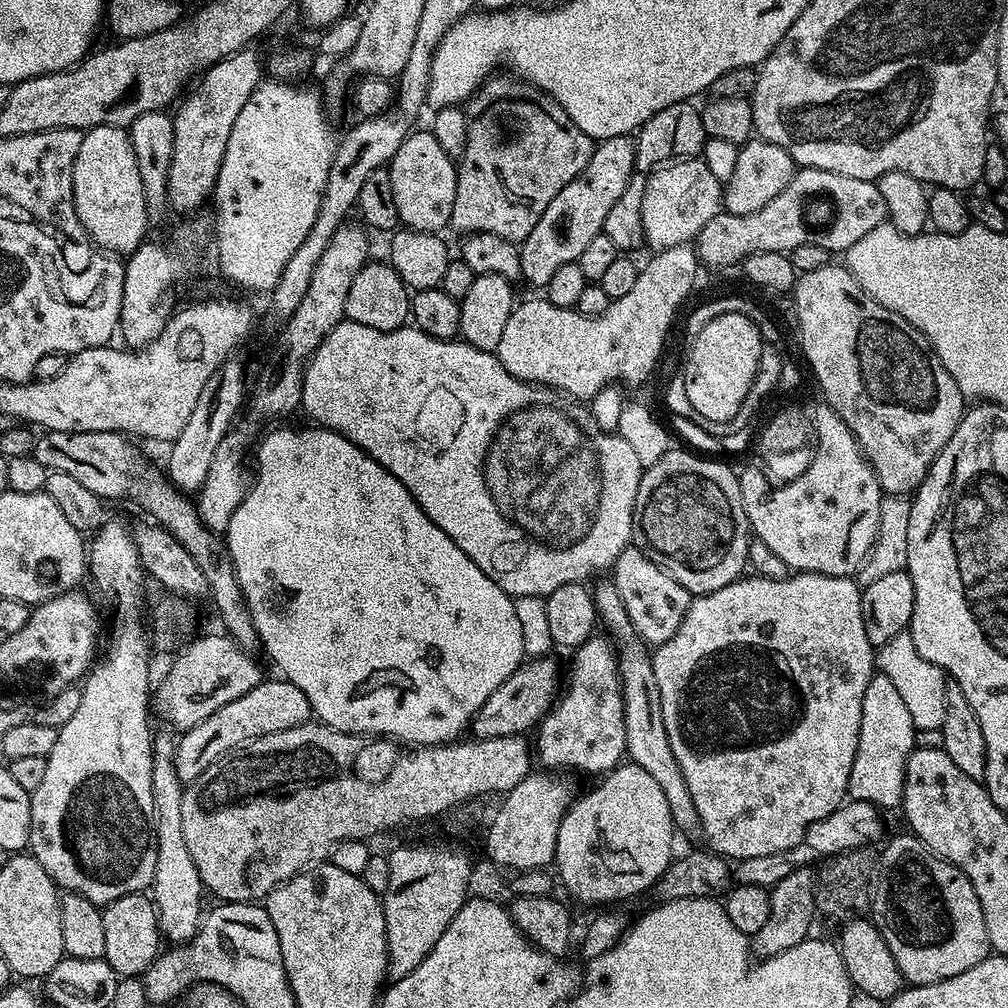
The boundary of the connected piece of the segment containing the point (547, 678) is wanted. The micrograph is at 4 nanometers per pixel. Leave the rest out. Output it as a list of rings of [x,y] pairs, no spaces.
[[[537,657],[525,661],[502,686],[490,694],[470,725],[475,739],[523,735],[527,733],[526,730],[531,731],[543,719],[545,713],[551,711],[562,684],[562,670],[560,672],[553,658]]]

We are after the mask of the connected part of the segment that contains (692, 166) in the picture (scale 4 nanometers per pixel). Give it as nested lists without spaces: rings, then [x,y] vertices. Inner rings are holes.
[[[702,158],[673,160],[661,164],[646,179],[646,190],[642,194],[642,230],[644,244],[652,250],[661,252],[670,246],[687,244],[699,237],[702,226],[710,222],[722,210],[722,183],[710,172],[710,167]]]

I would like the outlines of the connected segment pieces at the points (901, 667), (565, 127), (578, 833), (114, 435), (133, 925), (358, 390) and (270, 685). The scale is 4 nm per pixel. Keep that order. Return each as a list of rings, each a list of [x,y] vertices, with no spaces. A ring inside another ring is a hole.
[[[905,630],[894,634],[894,638],[890,638],[890,642],[879,645],[874,652],[874,664],[879,675],[890,678],[894,690],[898,690],[898,698],[902,698],[906,710],[910,710],[910,722],[914,722],[917,733],[924,734],[931,730],[932,724],[941,723],[942,708],[939,703],[932,704],[932,696],[943,698],[949,681],[946,679],[944,671],[938,666],[926,662],[926,658],[922,658],[922,654],[918,654],[911,631]]]
[[[500,75],[485,80],[476,95],[469,96],[466,101],[468,133],[464,153],[458,157],[451,227],[457,228],[460,234],[485,232],[513,242],[523,242],[530,230],[538,226],[538,218],[542,218],[546,206],[554,202],[558,190],[574,182],[586,162],[590,162],[594,141],[574,126],[566,110],[562,110],[562,106],[558,106],[547,92],[515,75]]]
[[[631,762],[621,763],[619,766],[613,768],[611,772],[607,773],[601,780],[604,781],[597,788],[590,789],[581,800],[580,797],[573,799],[572,804],[568,808],[568,813],[562,818],[562,822],[558,826],[554,868],[560,871],[560,880],[568,887],[569,894],[577,896],[582,903],[612,906],[630,895],[638,895],[644,892],[666,871],[668,865],[674,860],[674,853],[672,854],[674,829],[672,827],[672,819],[670,818],[670,806],[666,806],[666,794],[662,794],[662,786],[658,786],[658,782],[654,782],[654,778],[650,778],[650,774],[646,774],[646,770],[642,770],[642,766]]]
[[[49,432],[37,435],[36,444],[32,447],[32,457],[38,462],[42,462],[42,466],[46,466],[49,472],[61,472],[62,474],[70,474],[78,482],[82,482],[82,486],[86,486],[86,490],[98,494],[100,499],[105,502],[111,500],[136,500],[136,504],[140,508],[145,508],[149,512],[151,519],[160,527],[165,528],[174,538],[178,538],[178,542],[182,542],[182,546],[190,554],[190,558],[194,558],[194,562],[198,562],[198,570],[202,570],[202,574],[206,574],[206,582],[208,583],[208,593],[210,600],[213,600],[216,606],[216,612],[220,615],[220,620],[224,623],[223,631],[232,637],[234,642],[238,642],[238,646],[249,650],[257,647],[256,627],[250,618],[250,610],[244,601],[242,590],[238,586],[238,578],[234,574],[234,562],[228,553],[228,545],[217,533],[211,528],[207,528],[200,517],[199,507],[195,503],[192,504],[187,495],[180,489],[172,485],[171,480],[163,471],[160,472],[131,444],[133,441],[127,435],[119,432]]]
[[[143,892],[126,894],[114,902],[103,905],[102,911],[102,927],[106,933],[105,962],[116,971],[117,977],[143,977],[162,951],[160,916],[156,913],[156,905],[151,895]]]
[[[345,318],[338,326],[334,326],[334,330],[330,330],[330,334],[326,334],[315,354],[304,365],[304,393],[300,399],[300,408],[312,419],[309,421],[313,425],[342,434],[342,438],[354,442],[354,446],[361,448],[366,455],[374,458],[374,462],[394,474],[394,478],[398,478],[398,482],[410,490],[420,509],[467,554],[470,562],[474,562],[474,566],[478,566],[486,578],[490,578],[513,598],[547,598],[554,590],[558,590],[558,586],[588,582],[588,579],[591,581],[607,573],[618,554],[622,554],[622,550],[633,543],[632,515],[642,475],[638,454],[634,454],[633,448],[616,432],[603,432],[592,421],[587,407],[554,388],[514,378],[514,374],[504,369],[496,355],[465,344],[463,339],[439,340],[415,326],[383,332]]]
[[[261,679],[254,690],[242,694],[242,698],[234,698],[234,702],[226,702],[222,710],[214,710],[210,718],[198,722],[198,726],[179,737],[176,745],[176,769],[180,780],[196,780],[198,774],[206,770],[206,766],[210,766],[233,748],[247,744],[249,740],[257,740],[278,730],[290,730],[299,724],[309,723],[313,711],[306,694],[302,694],[302,690],[298,690],[298,686],[294,686],[289,680],[275,679]]]

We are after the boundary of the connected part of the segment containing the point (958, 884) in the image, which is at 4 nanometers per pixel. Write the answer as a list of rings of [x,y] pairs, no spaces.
[[[911,834],[894,837],[879,857],[880,881],[870,916],[909,985],[954,978],[990,955],[982,906],[962,870],[935,856]]]

